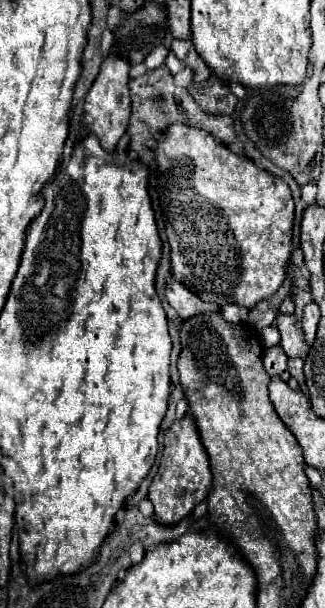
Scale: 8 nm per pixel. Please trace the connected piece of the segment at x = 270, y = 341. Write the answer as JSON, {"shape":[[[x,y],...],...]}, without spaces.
{"shape":[[[275,326],[263,328],[263,330],[261,330],[261,342],[263,342],[263,348],[273,348],[273,346],[277,346],[277,344],[281,342],[277,328],[275,328]]]}

